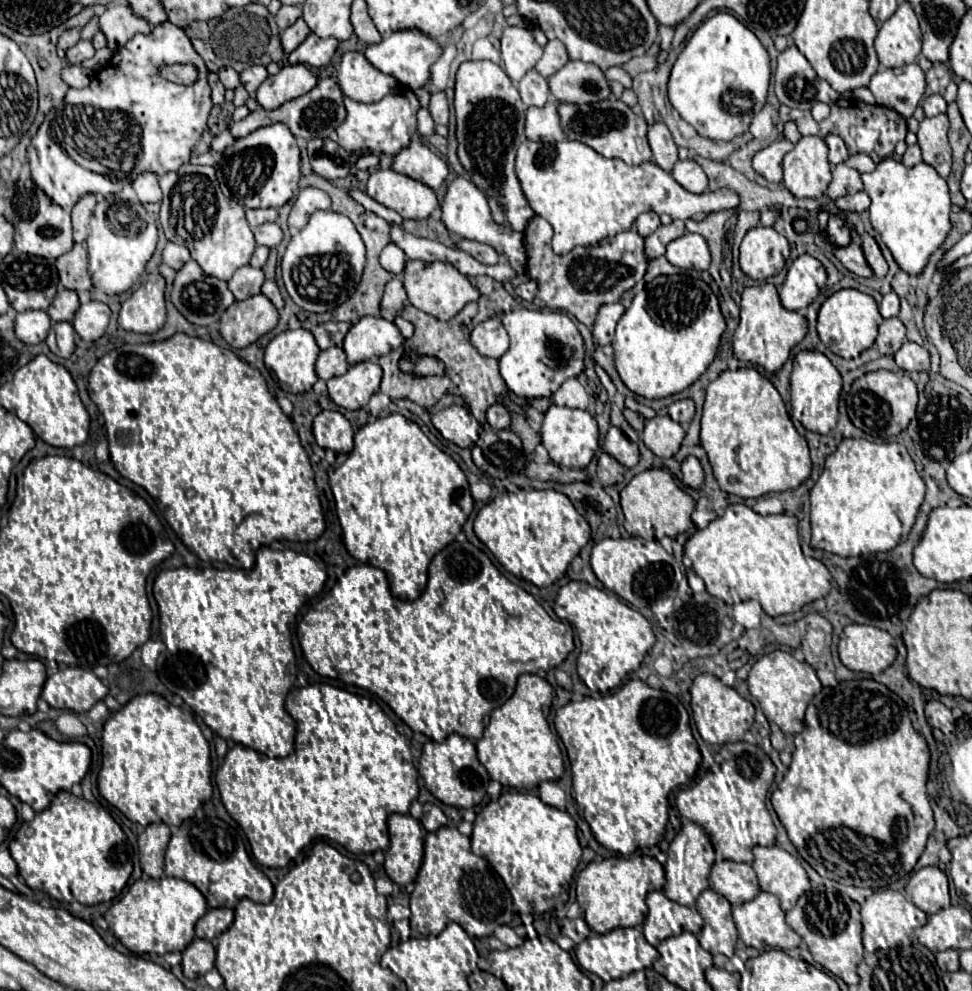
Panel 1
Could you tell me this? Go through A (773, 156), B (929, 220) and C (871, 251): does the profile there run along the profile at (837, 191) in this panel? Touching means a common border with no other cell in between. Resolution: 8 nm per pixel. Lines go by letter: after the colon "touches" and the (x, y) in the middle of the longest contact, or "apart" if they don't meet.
A: apart
B: touches (862, 182)
C: apart

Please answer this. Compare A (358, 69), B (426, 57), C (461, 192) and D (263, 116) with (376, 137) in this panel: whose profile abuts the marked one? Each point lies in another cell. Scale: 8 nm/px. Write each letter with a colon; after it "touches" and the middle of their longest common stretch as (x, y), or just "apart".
A: touches (372, 101)
B: touches (407, 86)
C: apart
D: touches (345, 111)

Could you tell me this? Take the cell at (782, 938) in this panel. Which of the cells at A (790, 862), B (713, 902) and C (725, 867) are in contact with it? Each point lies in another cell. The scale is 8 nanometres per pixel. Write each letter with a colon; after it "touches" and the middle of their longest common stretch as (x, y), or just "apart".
A: touches (776, 898)
B: touches (735, 925)
C: touches (746, 901)

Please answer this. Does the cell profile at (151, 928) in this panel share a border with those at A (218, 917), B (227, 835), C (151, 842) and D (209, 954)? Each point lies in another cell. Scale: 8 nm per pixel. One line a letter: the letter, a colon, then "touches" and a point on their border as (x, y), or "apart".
A: touches (197, 921)
B: touches (193, 885)
C: touches (154, 877)
D: touches (189, 944)

